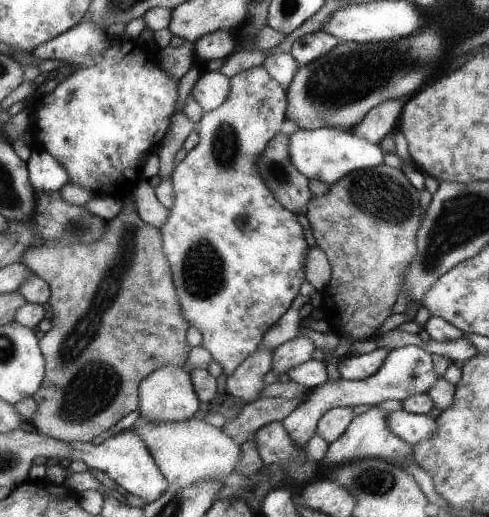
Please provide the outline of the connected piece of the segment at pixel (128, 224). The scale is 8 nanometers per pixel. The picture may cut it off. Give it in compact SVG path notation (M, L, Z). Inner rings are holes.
M130 197L116 204L114 215L108 224L108 231L96 243L64 245L63 243L57 242L49 243L41 247L31 247L25 253L23 263L29 265L41 278L49 281L53 291L53 296L49 303L55 314L53 328L41 339L41 346L48 360L48 371L46 381L43 383L41 390L35 393L34 396L40 407L32 423L36 430L50 437L70 443L91 443L97 436L101 436L105 430L109 430L111 426L114 427L117 425L123 416L139 410L141 405L141 382L145 378L149 377L154 370L162 366L173 365L183 367L192 349L186 337L190 323L187 322L187 319L182 313L178 291L174 285L173 267L170 265L169 259L163 250L162 231L142 219L136 210L133 197Z

